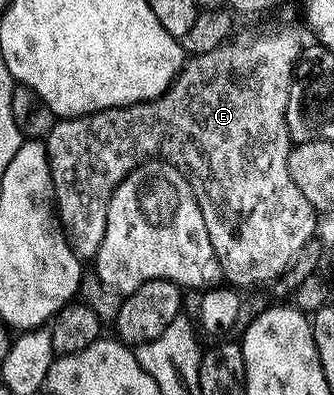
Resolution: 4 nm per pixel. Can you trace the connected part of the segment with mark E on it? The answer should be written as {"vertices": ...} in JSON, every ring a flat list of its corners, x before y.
{"vertices":[[272,29,269,33,256,33,253,37,246,38,245,41,236,40,229,40,214,51,185,60,183,69,172,80,167,91,160,97,155,97,153,101,139,101,133,105,123,105,113,109,103,109,97,113,88,113,85,117,65,117,57,120,56,126,51,129,46,138,50,175,52,176,52,195,54,208,60,218,64,236,68,238,68,244,72,246,77,257,81,259,95,258,98,247,102,243,102,235,106,231,106,211,113,190,116,189,118,183,122,183,122,179,126,179,130,170,137,169,141,161,149,159,168,161,171,165,182,167,183,175,198,199,202,219,206,219,206,231,210,235,210,243,214,247,214,255,220,264,223,280,233,286,264,285,267,281,268,284,275,282,276,278,283,275,288,270,289,265,296,260,302,247,306,247,306,243,317,236,317,210,312,208,310,199,306,199,306,195,302,195,302,191,298,191,294,179,290,179,290,167,288,166,290,138,284,116,290,99,290,87,296,72,296,62,302,56,300,33,296,29]]}

